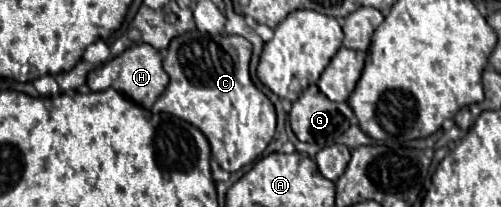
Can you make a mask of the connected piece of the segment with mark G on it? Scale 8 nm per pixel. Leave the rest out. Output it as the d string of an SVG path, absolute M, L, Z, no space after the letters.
M310 84L304 94L292 104L292 112L290 112L290 126L294 130L294 134L298 136L298 140L302 142L314 142L318 146L328 146L328 144L334 144L350 126L352 122L356 124L356 116L352 112L352 108L344 102L344 104L338 104L338 102L332 102L328 100L316 84Z

